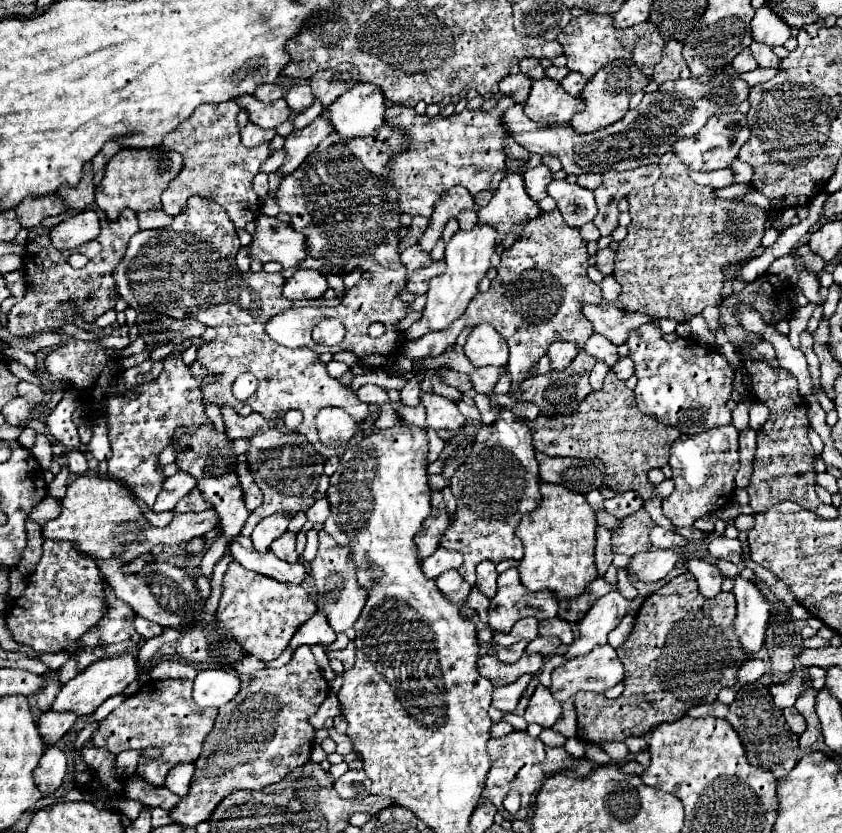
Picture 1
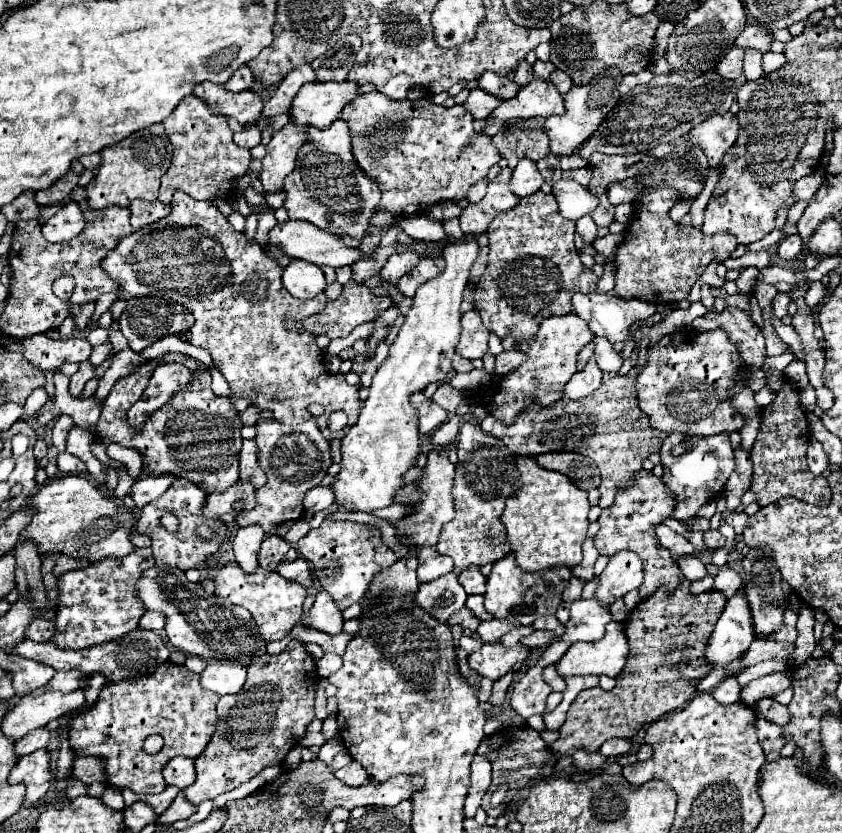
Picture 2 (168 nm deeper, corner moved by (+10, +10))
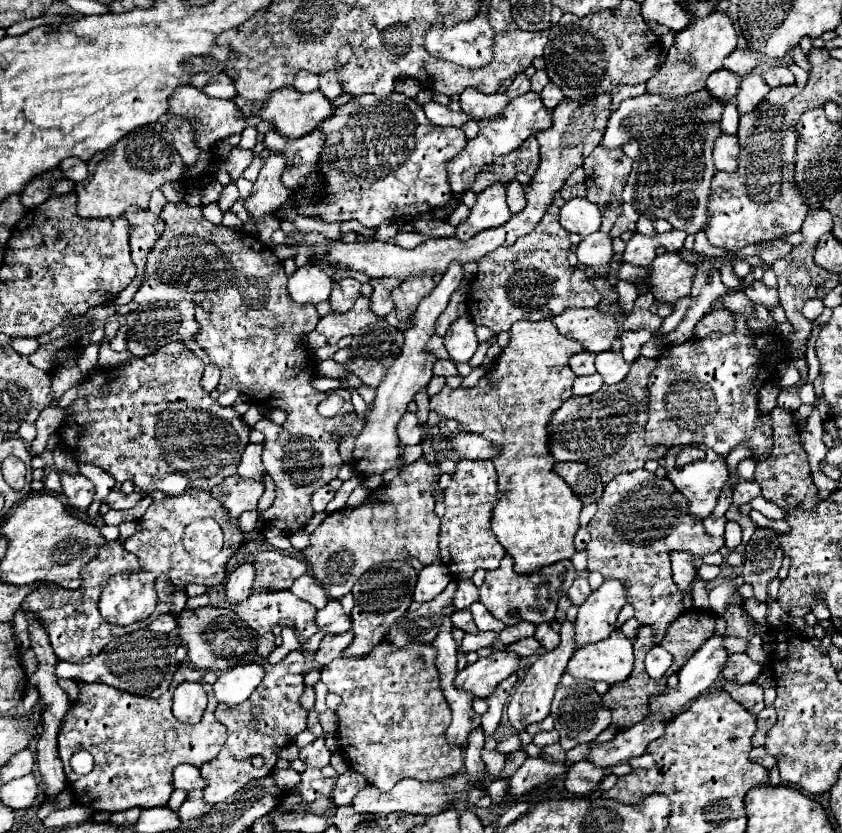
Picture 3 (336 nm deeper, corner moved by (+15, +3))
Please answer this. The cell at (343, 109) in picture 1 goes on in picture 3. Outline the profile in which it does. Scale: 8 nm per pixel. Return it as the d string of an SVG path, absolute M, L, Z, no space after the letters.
M292 87L278 89L268 101L264 101L260 117L274 125L284 137L302 137L316 129L320 121L334 113L332 103L320 93L300 93Z

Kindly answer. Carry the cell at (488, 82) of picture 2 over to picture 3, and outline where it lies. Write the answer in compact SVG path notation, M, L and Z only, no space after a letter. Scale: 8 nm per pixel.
M466 89L460 95L460 107L464 113L472 113L472 119L484 119L484 117L494 117L498 115L508 103L508 97L504 93L494 93L494 95L484 95L476 89Z

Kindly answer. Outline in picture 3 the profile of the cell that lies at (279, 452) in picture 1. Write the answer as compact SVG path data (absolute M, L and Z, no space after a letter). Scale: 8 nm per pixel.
M266 417L260 419L254 429L266 435L262 461L264 469L276 481L276 501L264 513L264 519L270 521L270 525L282 529L286 535L292 535L304 529L314 515L314 509L310 505L312 493L338 477L338 471L344 463L338 453L338 441L312 441L310 437L292 437L280 425Z

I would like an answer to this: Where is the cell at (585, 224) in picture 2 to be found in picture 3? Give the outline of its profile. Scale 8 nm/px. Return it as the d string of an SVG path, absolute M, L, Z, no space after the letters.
M600 231L592 233L580 241L576 255L582 265L592 267L592 271L596 271L596 275L606 279L608 271L610 271L610 259L614 255L612 237L606 233L600 233Z

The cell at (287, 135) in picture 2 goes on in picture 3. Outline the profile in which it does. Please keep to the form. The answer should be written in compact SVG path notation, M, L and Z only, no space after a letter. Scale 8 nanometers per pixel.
M270 155L266 159L258 179L254 181L254 187L248 199L244 201L244 207L250 213L250 217L256 219L256 217L274 213L282 205L282 201L288 199L290 191L280 181L284 167L286 167L286 161L282 155Z

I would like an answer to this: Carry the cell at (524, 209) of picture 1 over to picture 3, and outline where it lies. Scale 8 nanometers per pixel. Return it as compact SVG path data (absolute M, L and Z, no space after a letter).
M496 183L478 195L478 201L472 207L470 217L456 227L456 237L460 241L468 241L484 229L504 225L510 217L512 213L506 205L506 187Z

